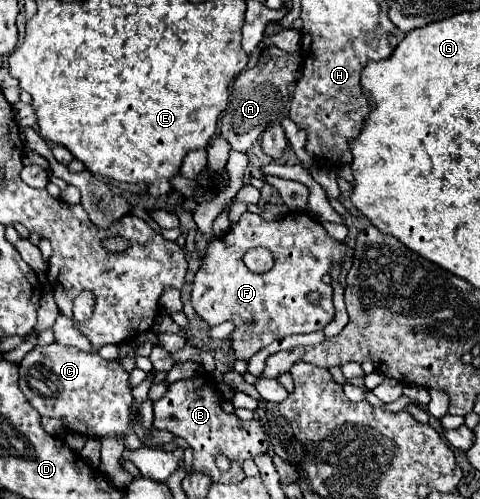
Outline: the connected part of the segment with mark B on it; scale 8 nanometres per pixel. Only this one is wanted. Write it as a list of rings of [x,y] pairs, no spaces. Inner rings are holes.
[[[200,373],[196,377],[180,379],[180,381],[172,383],[168,387],[168,391],[162,395],[162,399],[158,399],[154,403],[154,427],[160,429],[160,431],[168,431],[174,437],[184,439],[190,445],[192,453],[194,453],[192,467],[188,471],[206,473],[212,479],[212,483],[238,483],[238,481],[242,481],[246,477],[244,469],[242,469],[242,463],[246,459],[254,459],[254,457],[258,457],[258,455],[262,455],[262,453],[268,451],[268,443],[266,443],[264,431],[262,431],[258,419],[240,421],[236,415],[224,413],[224,409],[222,409],[222,397],[216,393],[216,383],[212,379],[212,375],[208,375],[208,373]],[[218,455],[224,455],[230,461],[230,469],[228,471],[218,469],[218,465],[216,465],[216,457]]]

